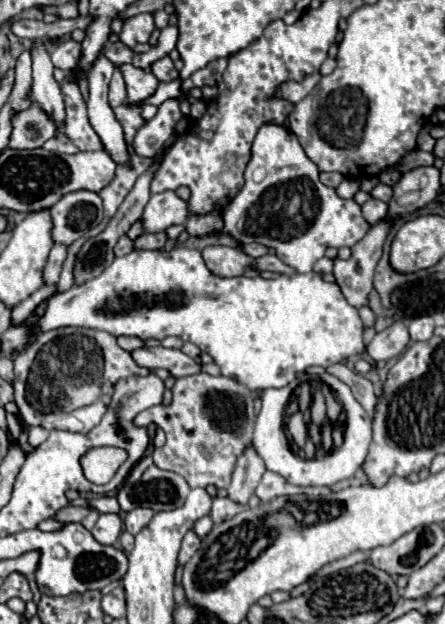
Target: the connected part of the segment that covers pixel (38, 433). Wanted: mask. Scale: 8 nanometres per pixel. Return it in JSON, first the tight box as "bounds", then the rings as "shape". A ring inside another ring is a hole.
{"bounds":[28,428,48,448],"shape":[[[30,428],[30,432],[28,432],[28,444],[32,446],[32,448],[36,448],[36,446],[40,446],[44,440],[48,438],[48,430],[44,430],[44,428]]]}

